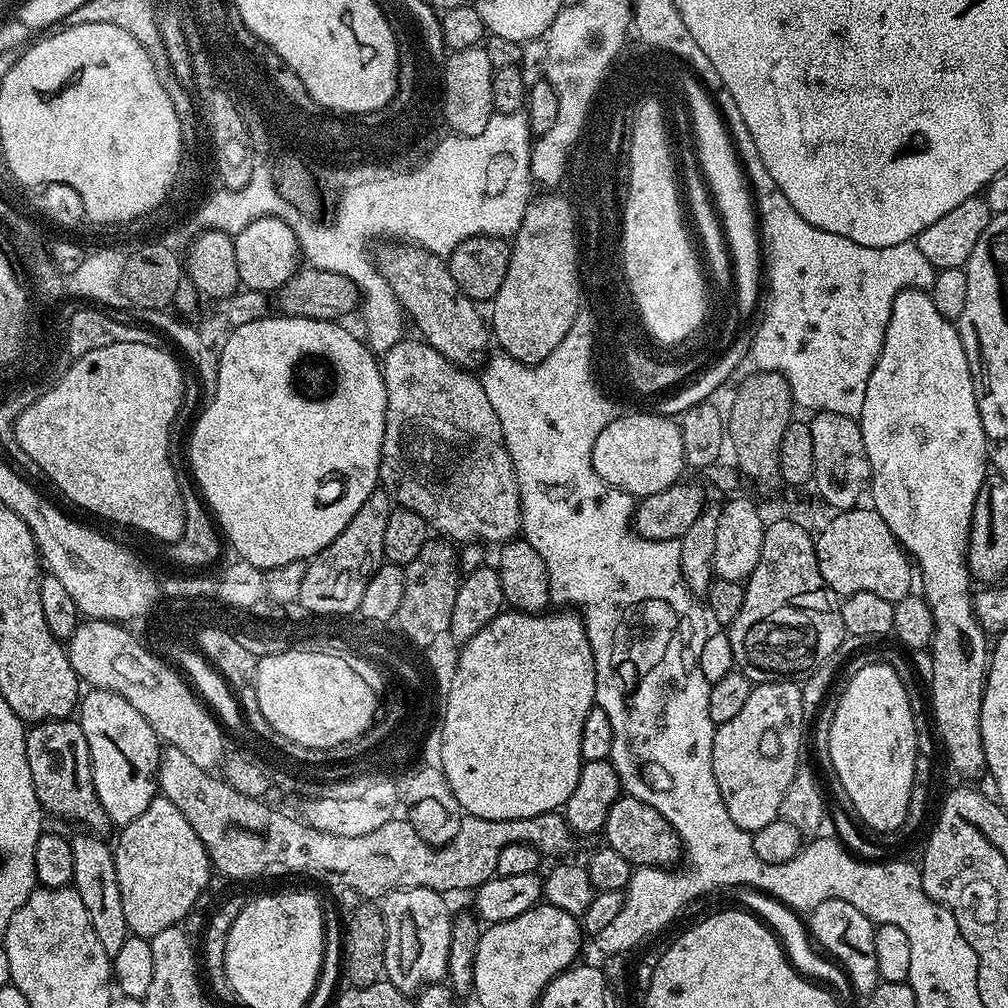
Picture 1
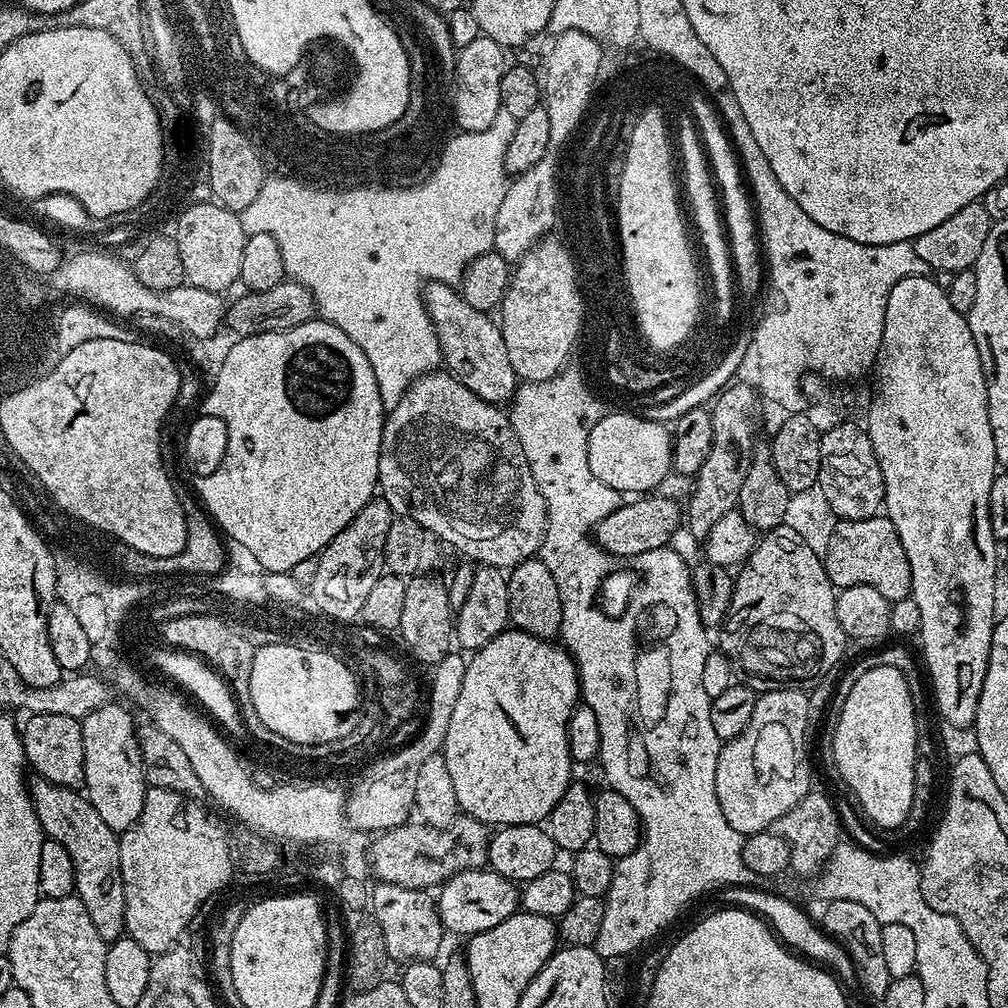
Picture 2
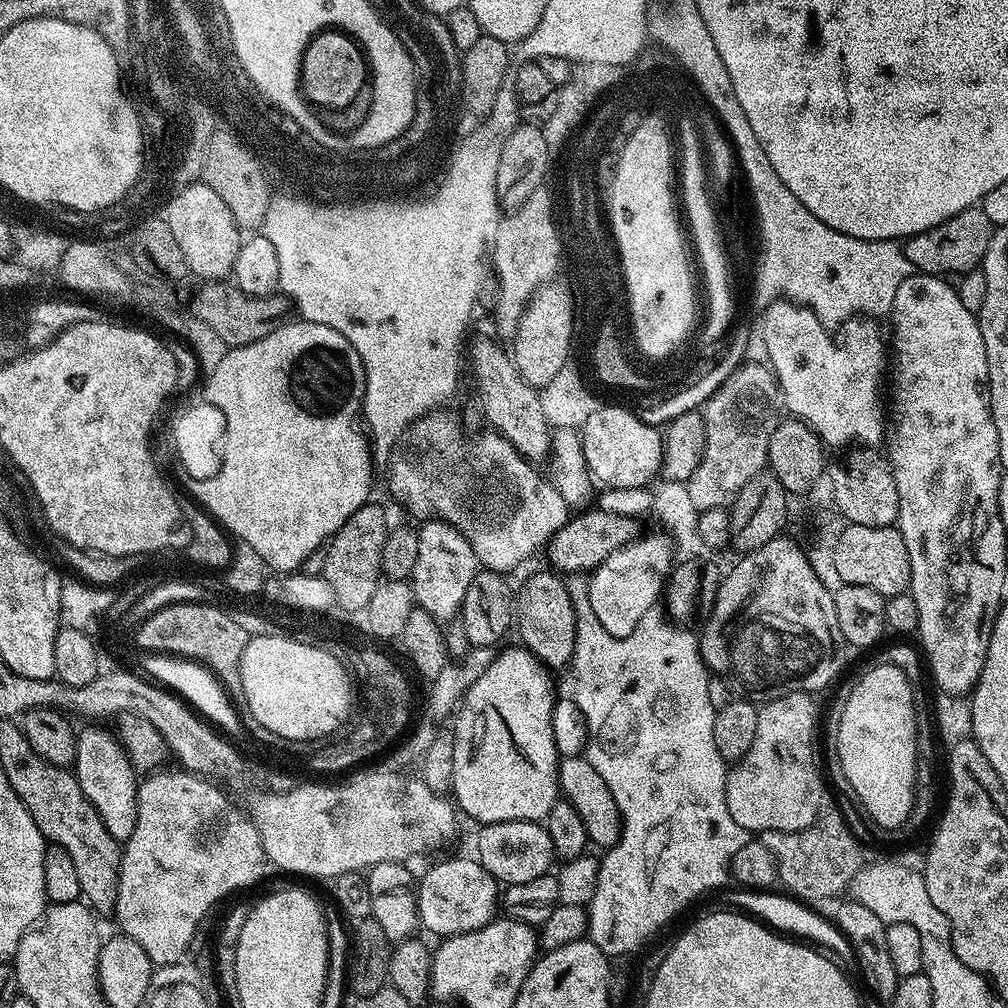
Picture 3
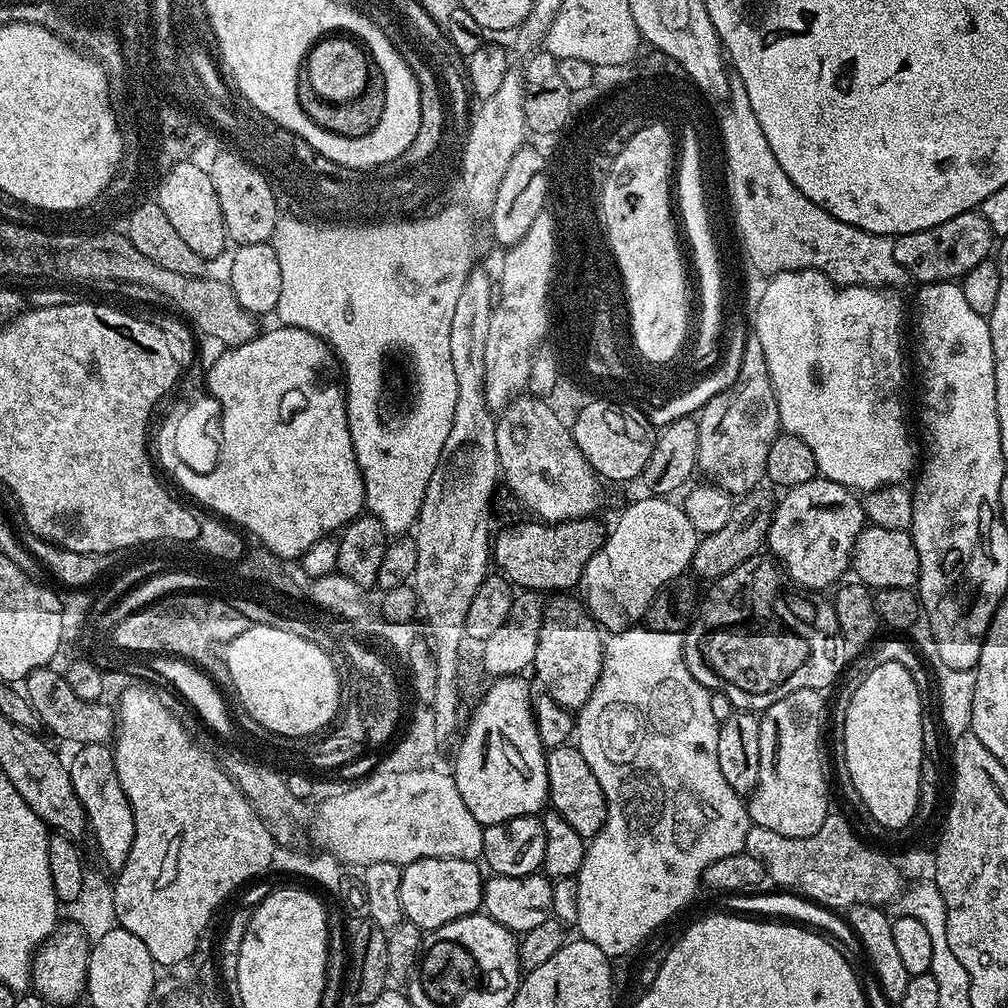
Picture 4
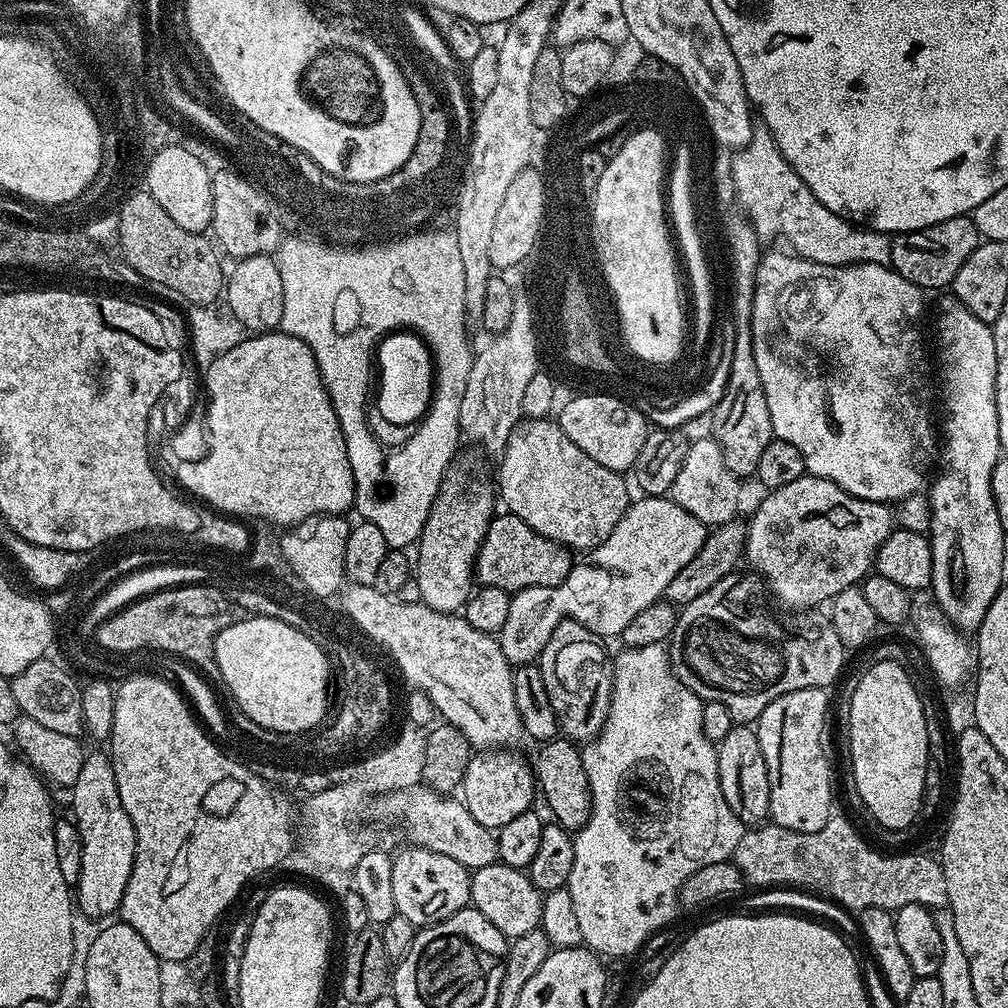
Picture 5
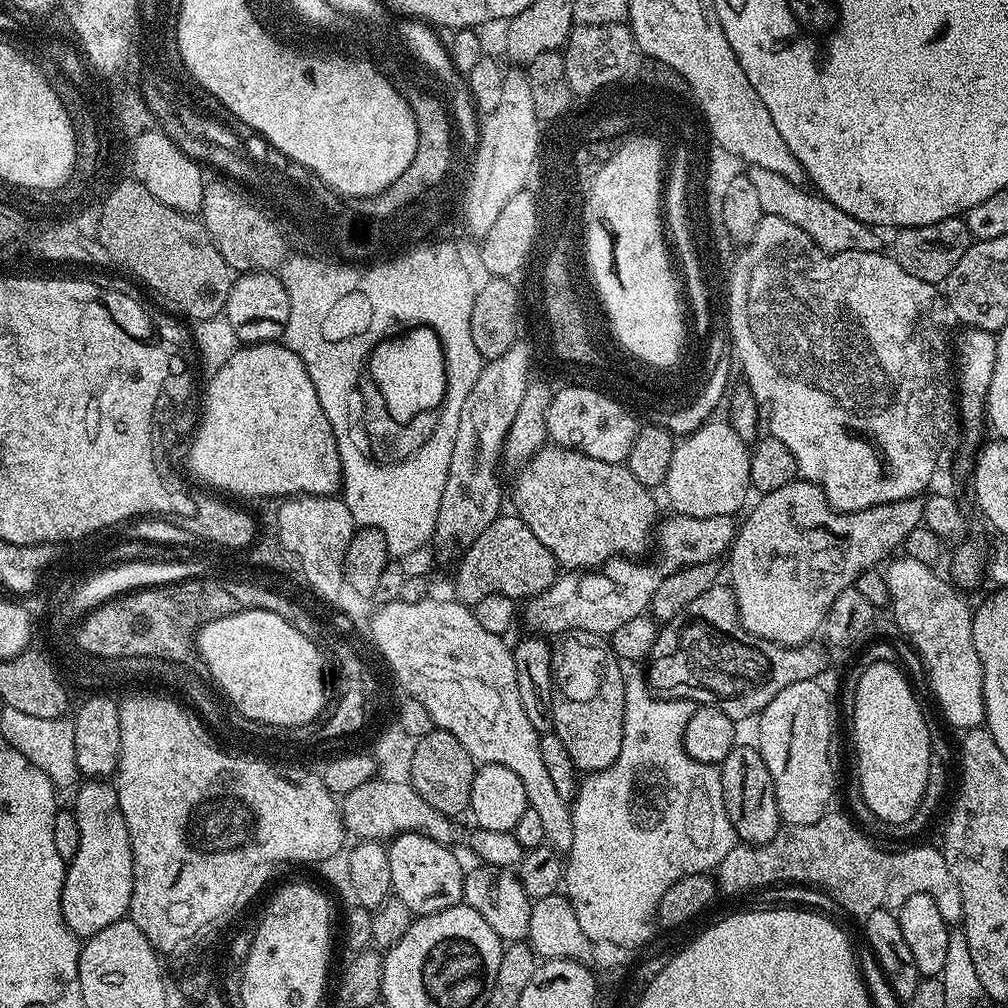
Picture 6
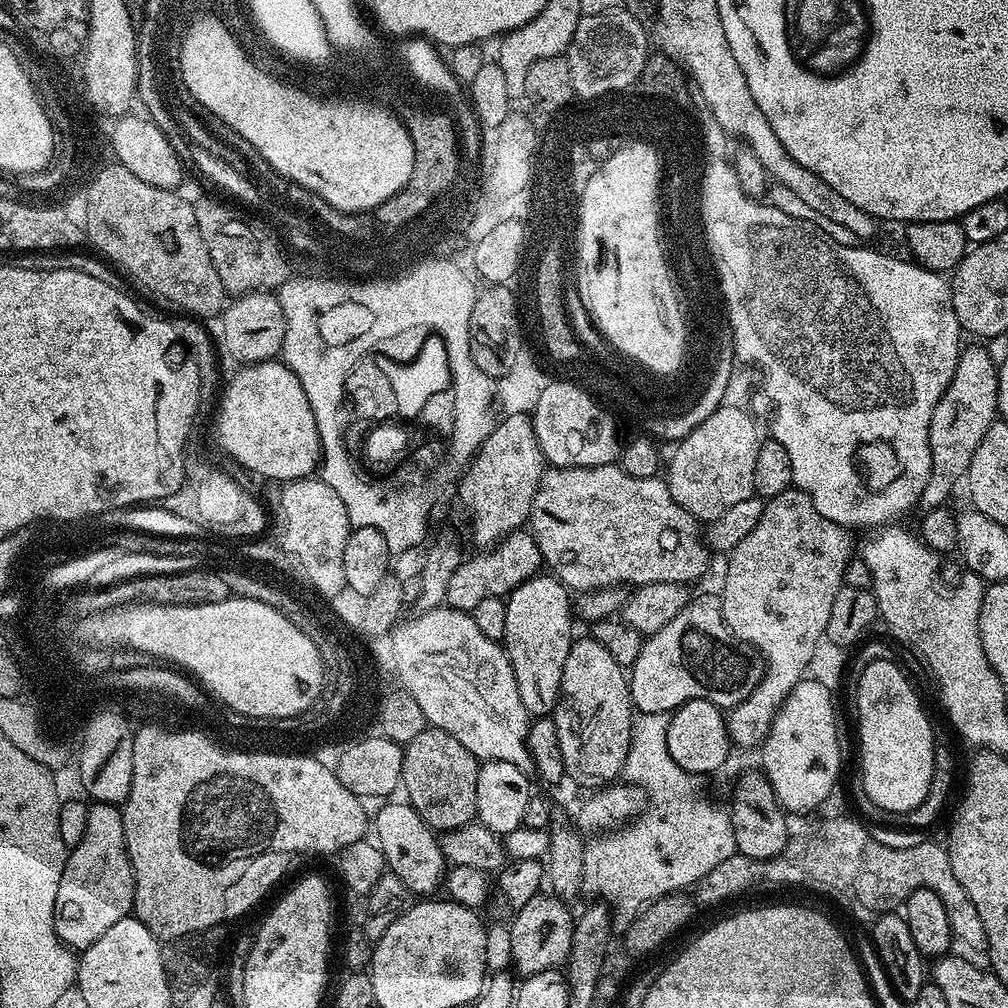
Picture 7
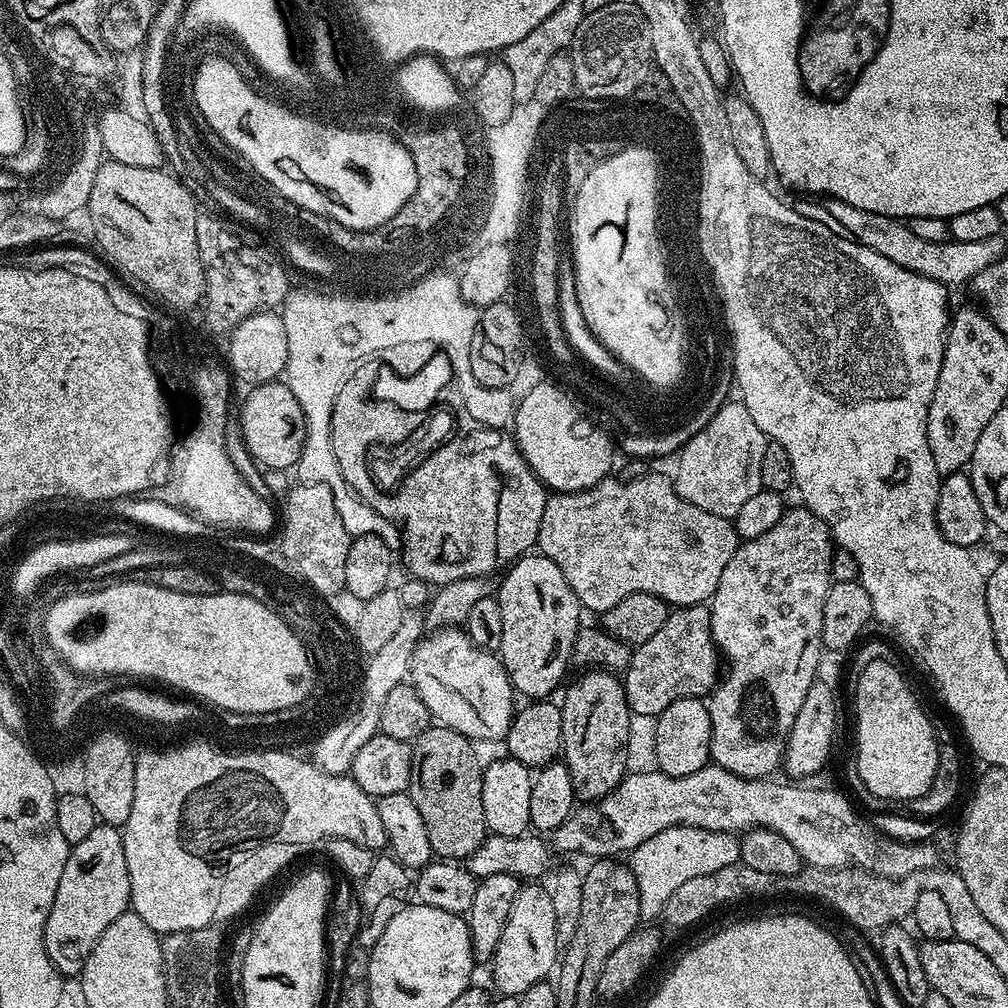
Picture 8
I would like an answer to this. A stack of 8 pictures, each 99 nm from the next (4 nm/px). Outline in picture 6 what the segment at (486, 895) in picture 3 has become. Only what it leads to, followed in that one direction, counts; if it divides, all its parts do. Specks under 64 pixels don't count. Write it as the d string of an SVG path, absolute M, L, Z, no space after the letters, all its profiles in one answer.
M401 832L399 836L392 837L387 850L390 858L390 882L395 899L406 902L406 906L410 906L410 910L416 916L429 916L453 908L463 901L466 868L465 865L460 865L459 858L451 852L453 849L449 845L434 842L417 832Z

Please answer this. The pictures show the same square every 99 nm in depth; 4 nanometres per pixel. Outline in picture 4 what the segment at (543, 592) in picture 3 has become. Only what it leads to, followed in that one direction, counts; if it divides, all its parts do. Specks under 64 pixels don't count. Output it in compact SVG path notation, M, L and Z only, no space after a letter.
M556 594L549 600L552 601L544 604L544 617L538 630L538 650L534 650L532 668L534 673L536 672L537 678L540 679L541 686L544 687L541 689L550 698L554 698L554 702L558 702L558 706L578 710L588 701L600 677L604 661L605 637L602 635L600 625L592 619L592 613L577 597L576 601L572 594Z

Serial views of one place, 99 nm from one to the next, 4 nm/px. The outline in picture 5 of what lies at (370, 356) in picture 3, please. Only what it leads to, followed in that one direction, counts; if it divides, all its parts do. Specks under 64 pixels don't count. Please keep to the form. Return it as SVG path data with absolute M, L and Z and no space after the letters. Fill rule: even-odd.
M416 236L416 240L404 240L404 244L392 244L392 248L376 248L376 252L328 252L328 248L316 248L316 239L290 242L285 238L281 241L279 248L276 249L274 259L278 270L282 274L282 294L284 295L282 322L280 323L279 331L290 334L302 342L306 342L306 346L310 346L310 350L318 362L320 377L326 386L330 402L334 406L334 414L338 414L338 426L342 426L342 438L346 438L346 458L350 458L350 470L354 474L354 490L356 491L354 512L360 515L357 517L363 523L373 524L378 526L378 530L382 530L382 538L386 538L389 549L411 549L417 543L417 540L420 539L426 520L430 516L431 507L434 506L435 498L439 494L439 487L442 486L443 478L447 475L449 469L453 467L456 460L454 459L456 447L459 446L460 440L462 441L460 430L462 394L466 390L466 382L470 378L474 348L468 345L468 332L464 329L464 324L466 324L463 302L465 283L463 282L462 259L458 252L458 242L448 243L445 238L438 236ZM376 332L382 332L387 339L408 334L409 337L419 341L425 349L428 349L428 346L436 348L436 356L440 356L434 364L434 387L431 404L427 412L424 413L423 419L415 425L414 431L416 433L397 452L392 452L389 456L384 453L383 446L376 441L376 436L372 433L371 426L368 425L370 405L364 400L364 388L368 388L368 352L372 352L372 344L373 340L376 340Z

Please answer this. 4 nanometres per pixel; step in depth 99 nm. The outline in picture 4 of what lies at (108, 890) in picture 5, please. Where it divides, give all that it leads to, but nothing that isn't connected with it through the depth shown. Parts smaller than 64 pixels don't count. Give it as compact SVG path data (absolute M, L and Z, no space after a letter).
M85 744L73 752L76 753L70 759L68 773L70 782L74 782L74 794L78 794L78 802L82 802L84 807L88 828L101 862L109 868L109 873L115 874L126 862L134 842L134 814L122 790L122 782L118 782L112 748L108 744Z

